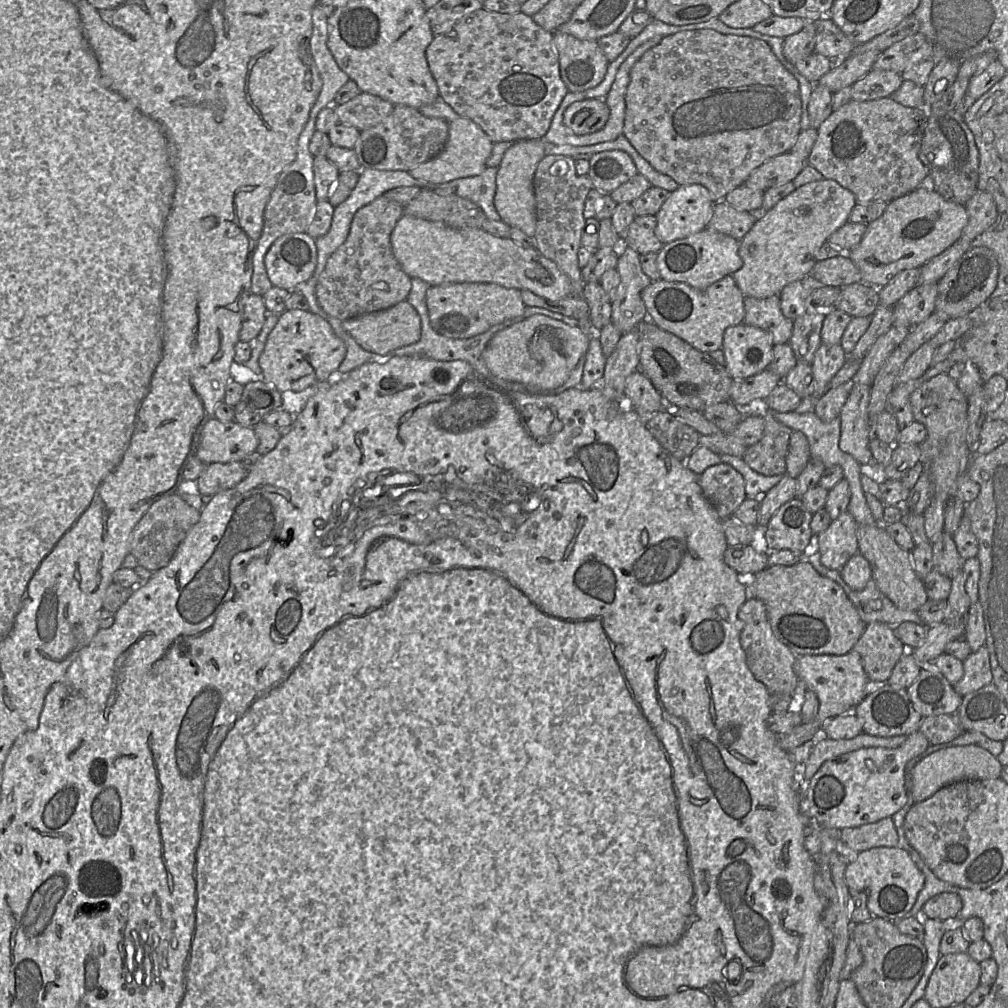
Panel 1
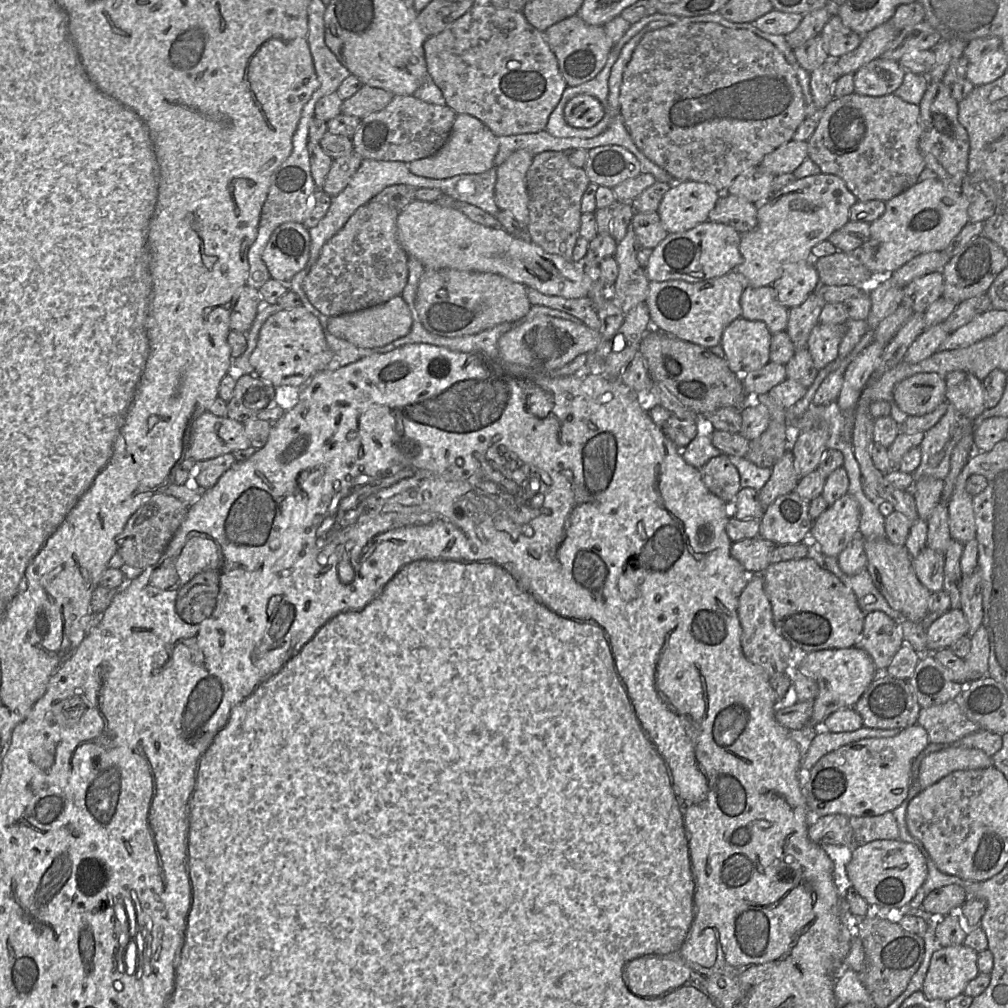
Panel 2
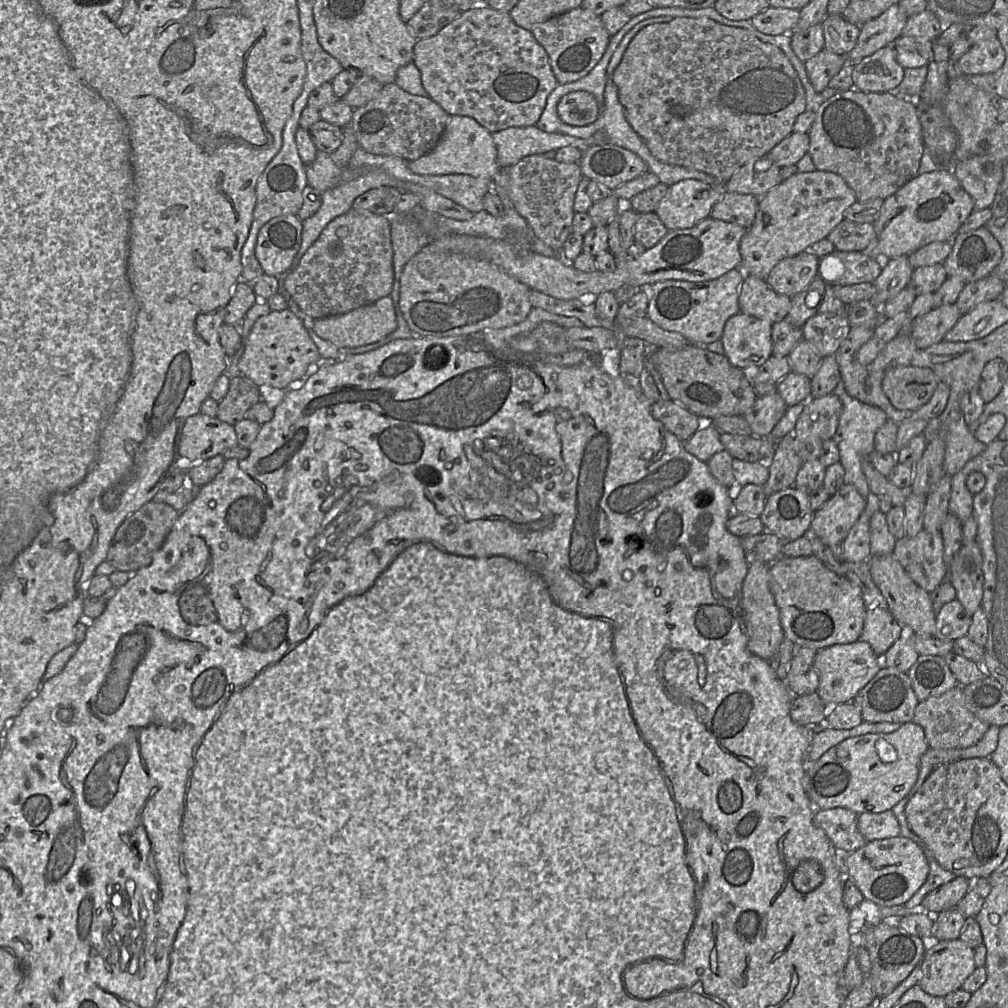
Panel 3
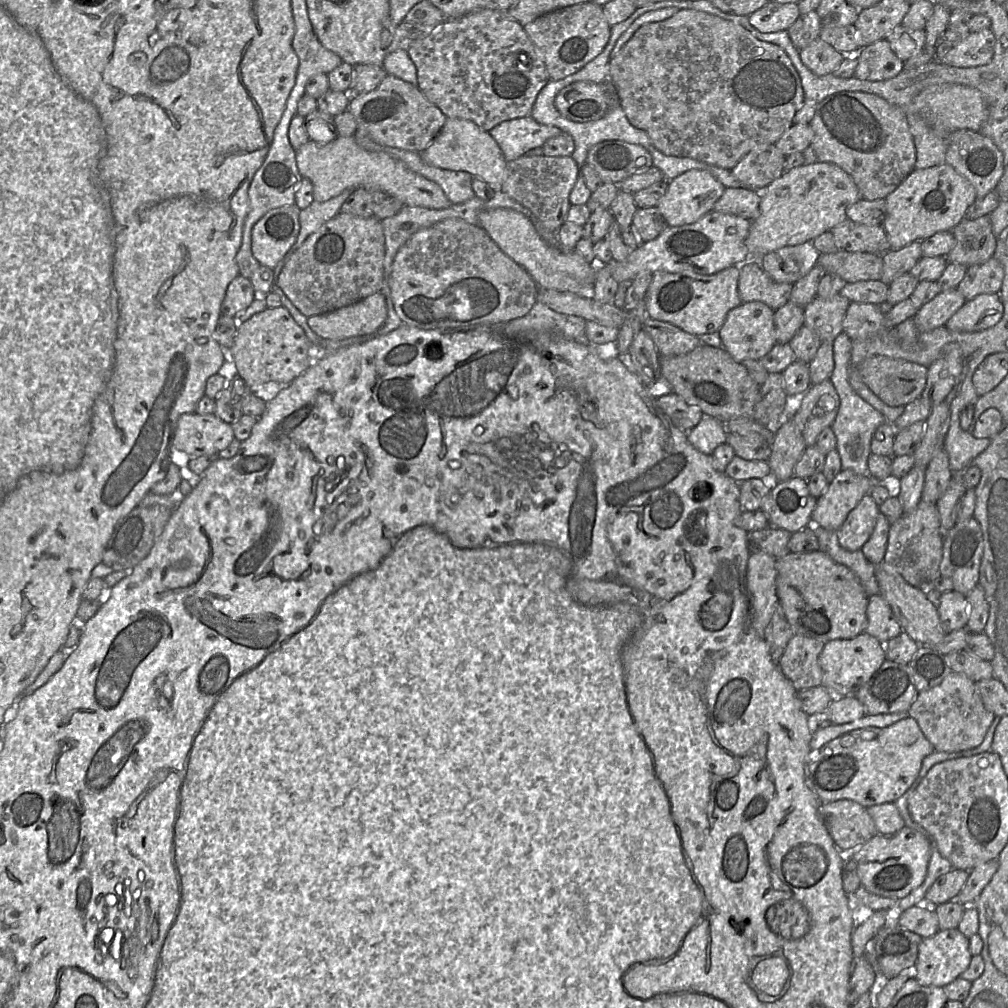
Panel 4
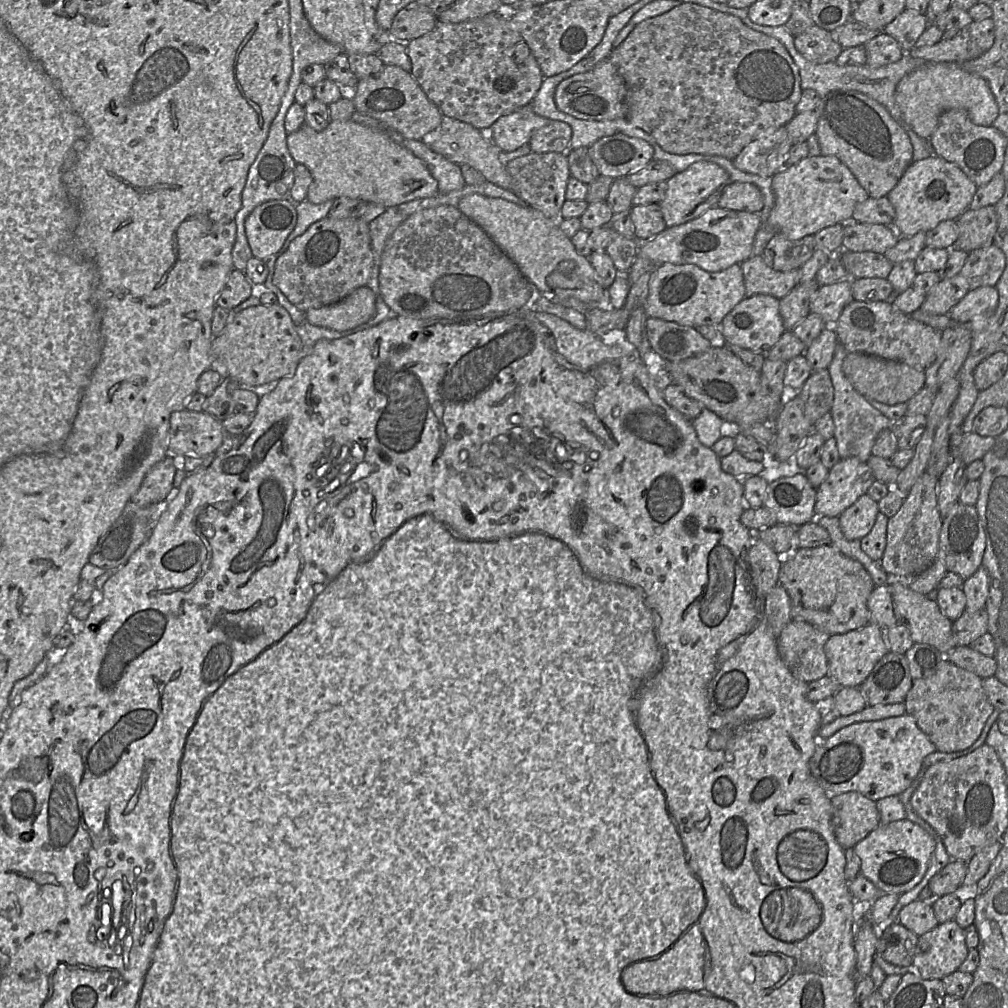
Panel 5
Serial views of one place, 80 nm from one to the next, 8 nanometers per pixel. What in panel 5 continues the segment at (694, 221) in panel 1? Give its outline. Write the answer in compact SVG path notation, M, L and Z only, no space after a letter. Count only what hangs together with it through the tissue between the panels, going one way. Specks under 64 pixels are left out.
M698 161L667 180L667 190L659 203L667 227L678 226L693 220L717 206L725 187L731 183L729 174L718 164Z

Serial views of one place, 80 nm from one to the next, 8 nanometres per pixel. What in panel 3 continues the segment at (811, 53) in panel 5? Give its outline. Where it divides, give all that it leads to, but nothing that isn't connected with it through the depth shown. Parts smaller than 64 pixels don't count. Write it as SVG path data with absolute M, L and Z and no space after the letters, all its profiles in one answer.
M826 48L808 59L805 67L815 91L822 92L828 88L831 79L846 63L846 56L833 53Z

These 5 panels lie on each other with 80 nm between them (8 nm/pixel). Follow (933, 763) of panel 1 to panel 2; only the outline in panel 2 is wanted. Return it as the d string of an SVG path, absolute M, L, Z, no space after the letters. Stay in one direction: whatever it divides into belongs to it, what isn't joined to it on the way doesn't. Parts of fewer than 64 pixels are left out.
M946 748L926 756L919 769L920 789L926 789L943 777L957 770L984 769L993 766L992 759L984 751L977 748Z

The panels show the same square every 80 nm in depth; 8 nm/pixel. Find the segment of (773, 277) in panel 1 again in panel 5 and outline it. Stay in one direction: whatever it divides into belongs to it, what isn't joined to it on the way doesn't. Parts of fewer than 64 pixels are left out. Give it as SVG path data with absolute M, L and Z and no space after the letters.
M808 156L772 177L775 204L768 225L789 240L814 235L821 229L851 221L857 204L869 198L849 168L835 156Z

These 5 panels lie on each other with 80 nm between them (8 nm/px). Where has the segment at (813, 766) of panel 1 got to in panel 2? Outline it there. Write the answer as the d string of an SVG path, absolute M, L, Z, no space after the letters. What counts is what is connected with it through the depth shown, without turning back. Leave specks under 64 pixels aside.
M862 726L858 730L852 732L818 732L810 741L808 747L803 751L801 772L805 774L808 773L824 755L851 742L865 738L892 737L899 734L901 730L902 729L899 728L879 729Z

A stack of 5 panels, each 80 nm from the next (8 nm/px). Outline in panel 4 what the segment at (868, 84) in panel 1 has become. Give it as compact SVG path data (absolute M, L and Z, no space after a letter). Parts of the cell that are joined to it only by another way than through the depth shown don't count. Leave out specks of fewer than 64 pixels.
M886 38L861 48L855 77L881 81L897 76L903 69L904 62L893 52Z

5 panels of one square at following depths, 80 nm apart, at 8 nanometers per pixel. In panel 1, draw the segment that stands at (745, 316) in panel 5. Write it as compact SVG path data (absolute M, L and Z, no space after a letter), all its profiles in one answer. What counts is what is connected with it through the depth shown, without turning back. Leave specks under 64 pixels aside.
M744 322L728 327L721 349L733 380L745 379L767 369L772 361L773 345L769 333L763 329Z

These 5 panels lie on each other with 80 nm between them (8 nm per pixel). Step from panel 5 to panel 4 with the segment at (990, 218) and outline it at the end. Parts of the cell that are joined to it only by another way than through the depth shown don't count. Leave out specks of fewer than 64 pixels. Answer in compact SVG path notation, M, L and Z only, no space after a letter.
M989 215L974 220L963 218L953 229L955 245L947 256L948 262L966 268L994 257L996 240Z

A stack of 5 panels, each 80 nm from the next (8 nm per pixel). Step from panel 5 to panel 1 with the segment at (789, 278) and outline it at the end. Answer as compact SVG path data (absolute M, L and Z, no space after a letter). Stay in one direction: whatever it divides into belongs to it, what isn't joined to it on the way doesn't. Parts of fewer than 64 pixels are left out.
M773 295L766 298L744 298L744 323L769 333L772 343L789 343L793 332L793 321L784 316L780 298Z

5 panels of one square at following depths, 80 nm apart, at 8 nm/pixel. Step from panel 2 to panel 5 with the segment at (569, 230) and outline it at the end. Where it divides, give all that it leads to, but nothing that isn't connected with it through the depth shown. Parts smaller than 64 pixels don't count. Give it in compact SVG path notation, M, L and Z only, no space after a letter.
M532 151L510 160L506 169L511 177L511 189L508 190L545 217L557 221L560 219L561 208L566 200L567 183L571 177L566 153Z

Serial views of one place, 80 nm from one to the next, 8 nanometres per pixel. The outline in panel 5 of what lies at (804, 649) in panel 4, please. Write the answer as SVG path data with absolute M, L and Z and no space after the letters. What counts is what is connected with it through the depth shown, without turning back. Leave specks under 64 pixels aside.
M792 619L777 638L781 659L798 679L811 683L828 674L825 643L831 635Z

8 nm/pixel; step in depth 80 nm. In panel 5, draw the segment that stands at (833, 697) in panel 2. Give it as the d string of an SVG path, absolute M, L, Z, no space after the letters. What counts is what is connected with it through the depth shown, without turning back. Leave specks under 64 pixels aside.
M874 623L843 634L834 634L825 643L828 674L840 687L860 687L878 661L889 651L885 631Z

